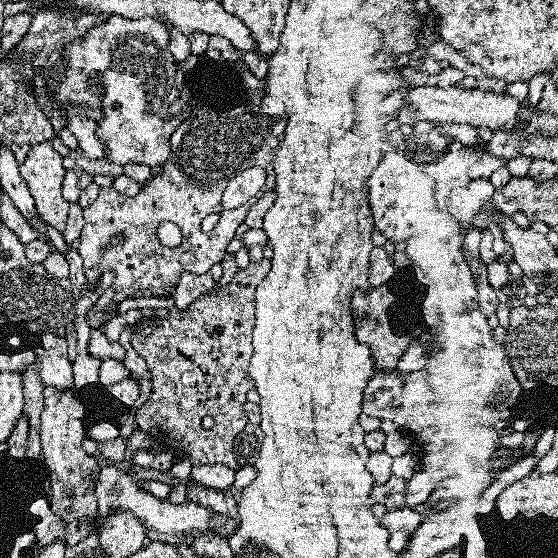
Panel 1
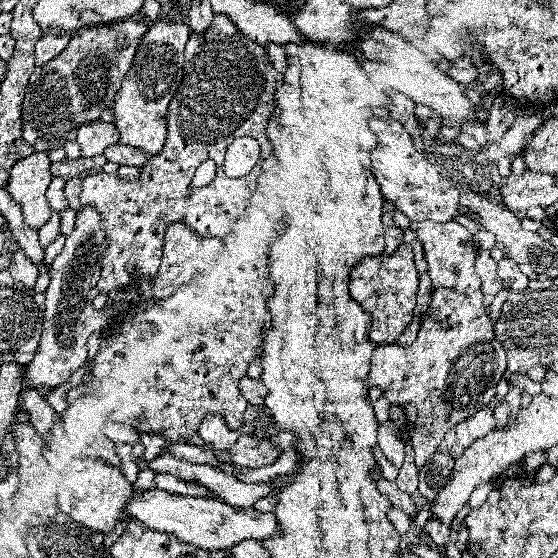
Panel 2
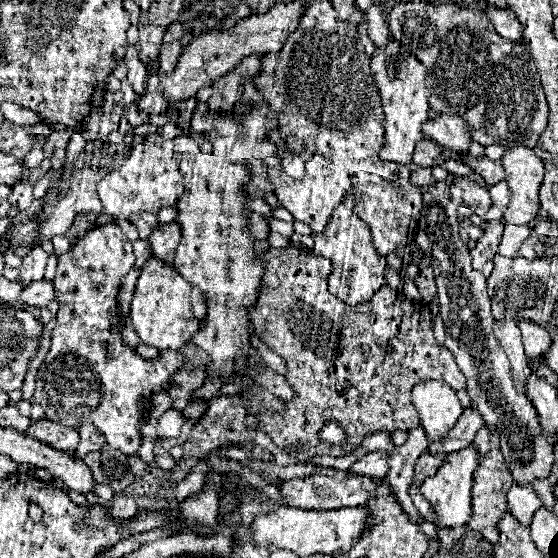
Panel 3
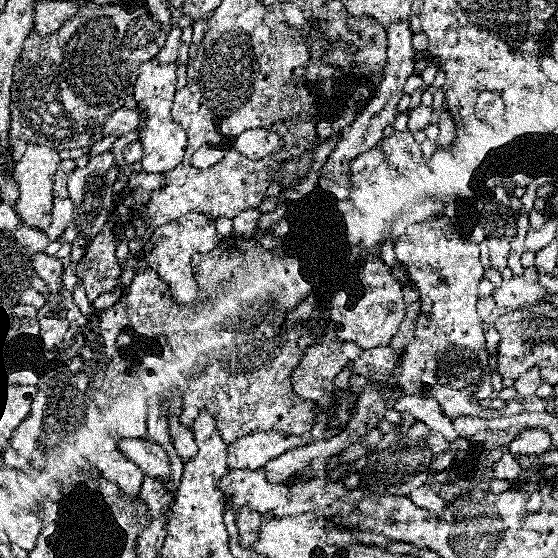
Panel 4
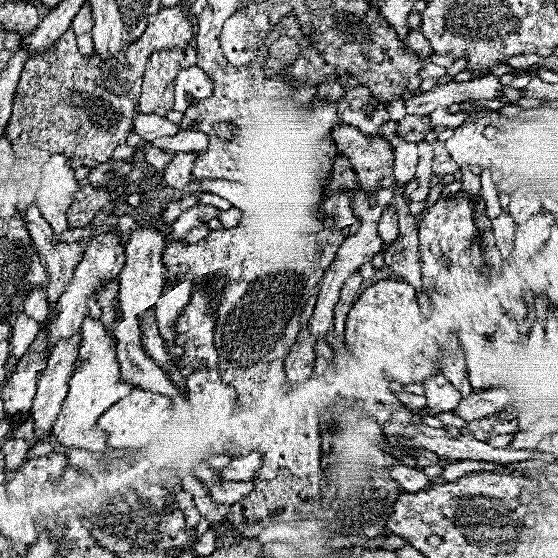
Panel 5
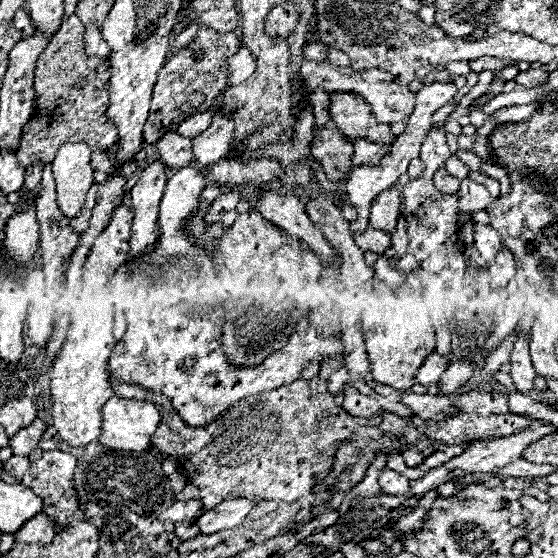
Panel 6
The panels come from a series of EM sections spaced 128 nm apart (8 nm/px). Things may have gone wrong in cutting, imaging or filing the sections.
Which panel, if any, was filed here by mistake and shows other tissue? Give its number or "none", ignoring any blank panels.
none

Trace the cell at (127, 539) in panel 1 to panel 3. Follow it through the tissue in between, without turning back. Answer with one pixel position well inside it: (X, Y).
(450, 490)

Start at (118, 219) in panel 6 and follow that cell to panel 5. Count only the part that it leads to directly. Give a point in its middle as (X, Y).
(103, 259)

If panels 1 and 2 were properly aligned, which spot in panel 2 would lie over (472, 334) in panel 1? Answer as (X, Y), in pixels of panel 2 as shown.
(464, 311)

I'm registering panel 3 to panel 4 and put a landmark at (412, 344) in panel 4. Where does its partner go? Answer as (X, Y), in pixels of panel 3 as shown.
(120, 350)

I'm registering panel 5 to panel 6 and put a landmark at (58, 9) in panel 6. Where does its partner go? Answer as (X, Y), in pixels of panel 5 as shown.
(63, 19)

